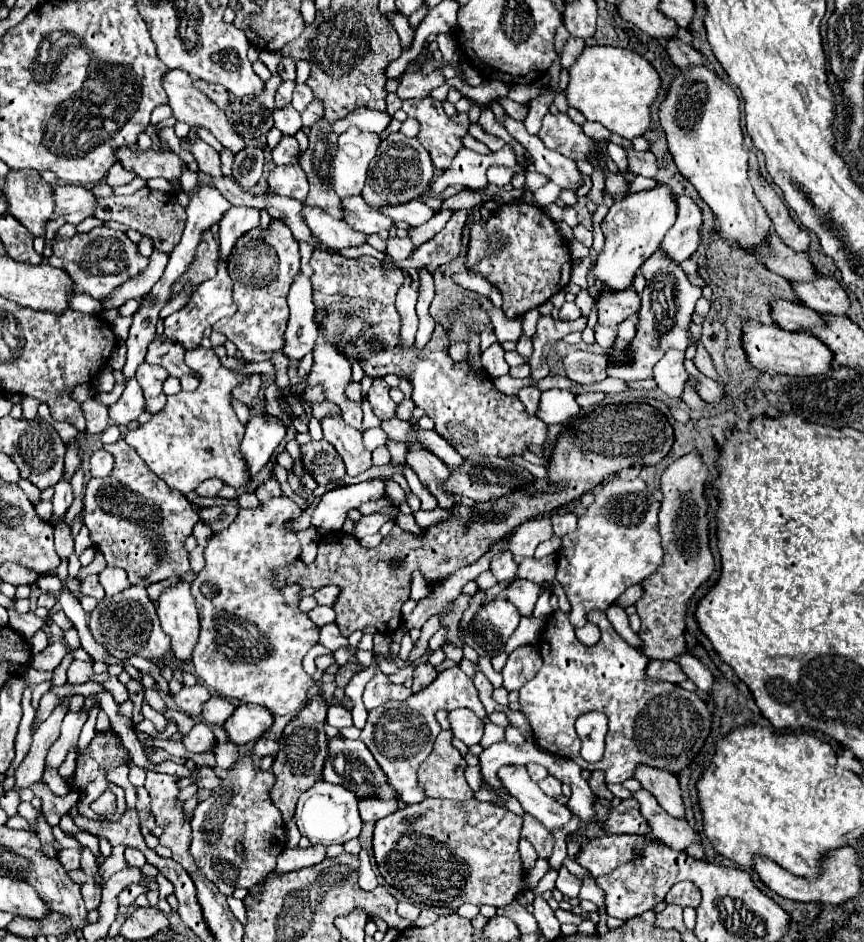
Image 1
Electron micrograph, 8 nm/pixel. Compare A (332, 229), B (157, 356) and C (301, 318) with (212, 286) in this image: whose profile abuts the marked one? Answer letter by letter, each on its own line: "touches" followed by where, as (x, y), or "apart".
A: apart
B: touches (175, 342)
C: apart

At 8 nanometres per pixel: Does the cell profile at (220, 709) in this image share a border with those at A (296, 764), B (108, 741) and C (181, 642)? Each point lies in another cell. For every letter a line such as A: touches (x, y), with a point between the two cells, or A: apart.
A: apart
B: apart
C: apart

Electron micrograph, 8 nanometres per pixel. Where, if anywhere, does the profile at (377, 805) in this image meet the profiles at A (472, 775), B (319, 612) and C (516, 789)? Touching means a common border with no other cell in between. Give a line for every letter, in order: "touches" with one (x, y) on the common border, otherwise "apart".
A: apart
B: apart
C: apart

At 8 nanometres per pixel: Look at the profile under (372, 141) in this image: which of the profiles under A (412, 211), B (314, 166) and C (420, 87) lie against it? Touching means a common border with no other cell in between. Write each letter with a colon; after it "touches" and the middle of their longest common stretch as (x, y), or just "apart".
A: apart
B: touches (332, 170)
C: apart

